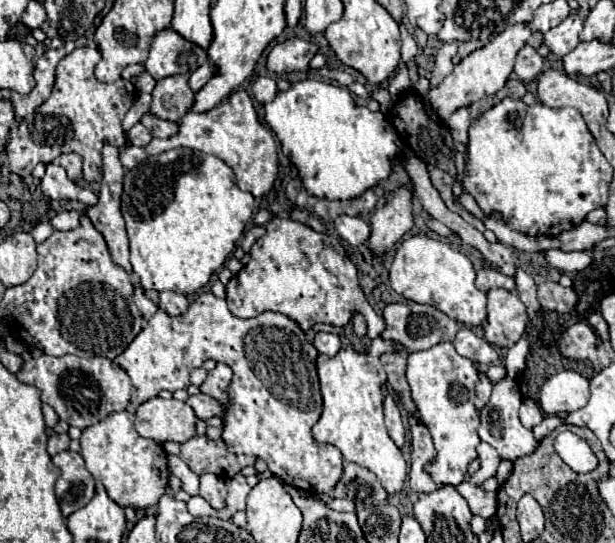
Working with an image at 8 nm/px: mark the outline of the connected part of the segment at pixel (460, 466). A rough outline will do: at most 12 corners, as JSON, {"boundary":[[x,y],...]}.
{"boundary":[[453,343],[411,353],[407,383],[437,455],[459,485],[477,459],[477,367]]}

